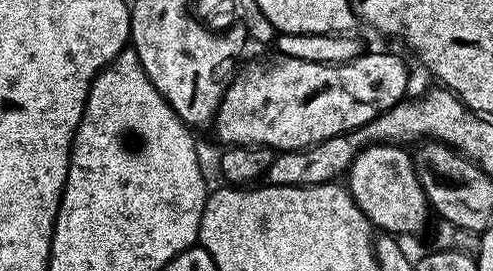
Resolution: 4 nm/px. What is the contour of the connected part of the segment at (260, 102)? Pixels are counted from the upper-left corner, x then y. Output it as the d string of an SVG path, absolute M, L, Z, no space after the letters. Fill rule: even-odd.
M368 53L355 57L353 61L343 61L341 65L323 65L321 61L307 61L297 57L277 56L277 61L268 61L265 65L248 65L239 70L228 82L228 90L224 92L223 99L220 100L220 108L214 114L214 126L216 125L216 137L220 141L225 141L225 146L233 145L265 145L273 151L283 151L285 149L305 149L311 145L322 143L331 137L337 137L343 133L350 133L354 129L362 128L366 123L370 123L378 115L382 115L388 109L393 109L401 101L405 100L408 89L408 65L396 53Z

